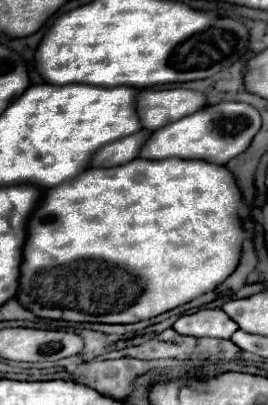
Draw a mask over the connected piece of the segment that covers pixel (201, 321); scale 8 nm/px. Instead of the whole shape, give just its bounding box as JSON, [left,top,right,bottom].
[173,310,239,338]

